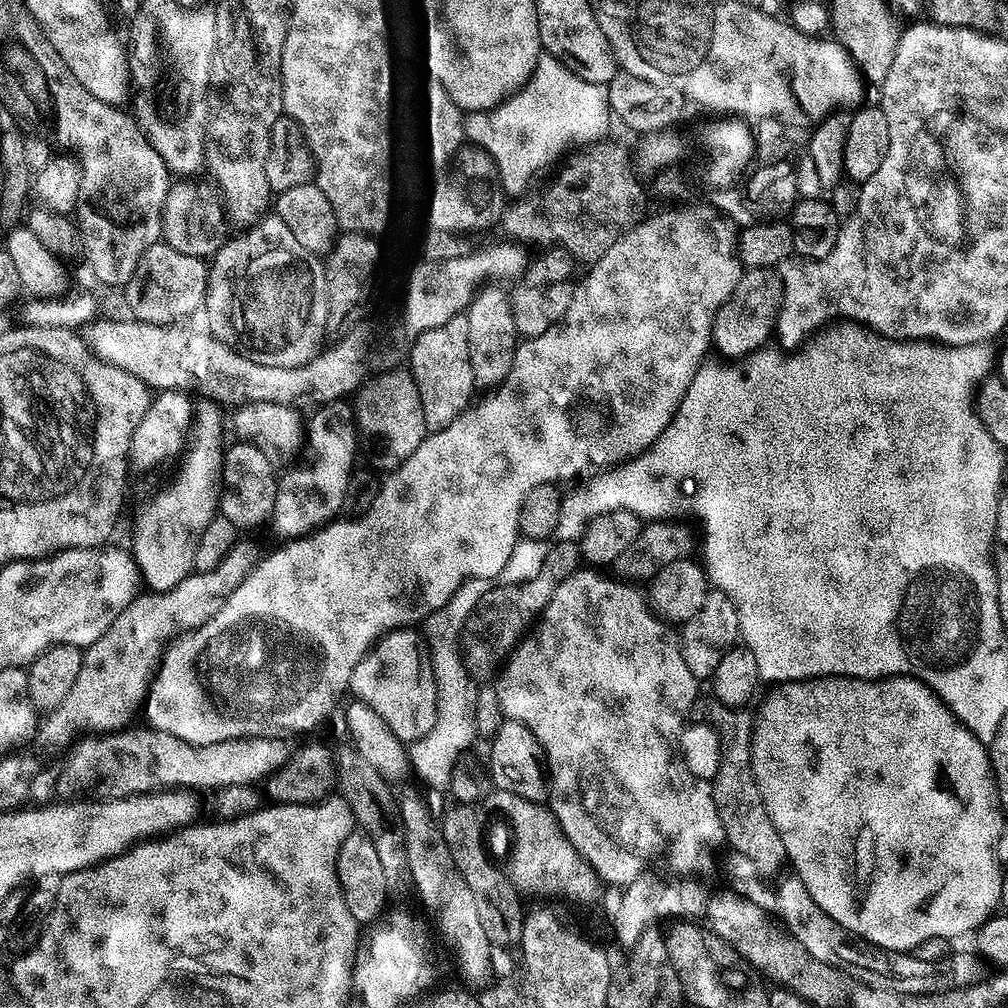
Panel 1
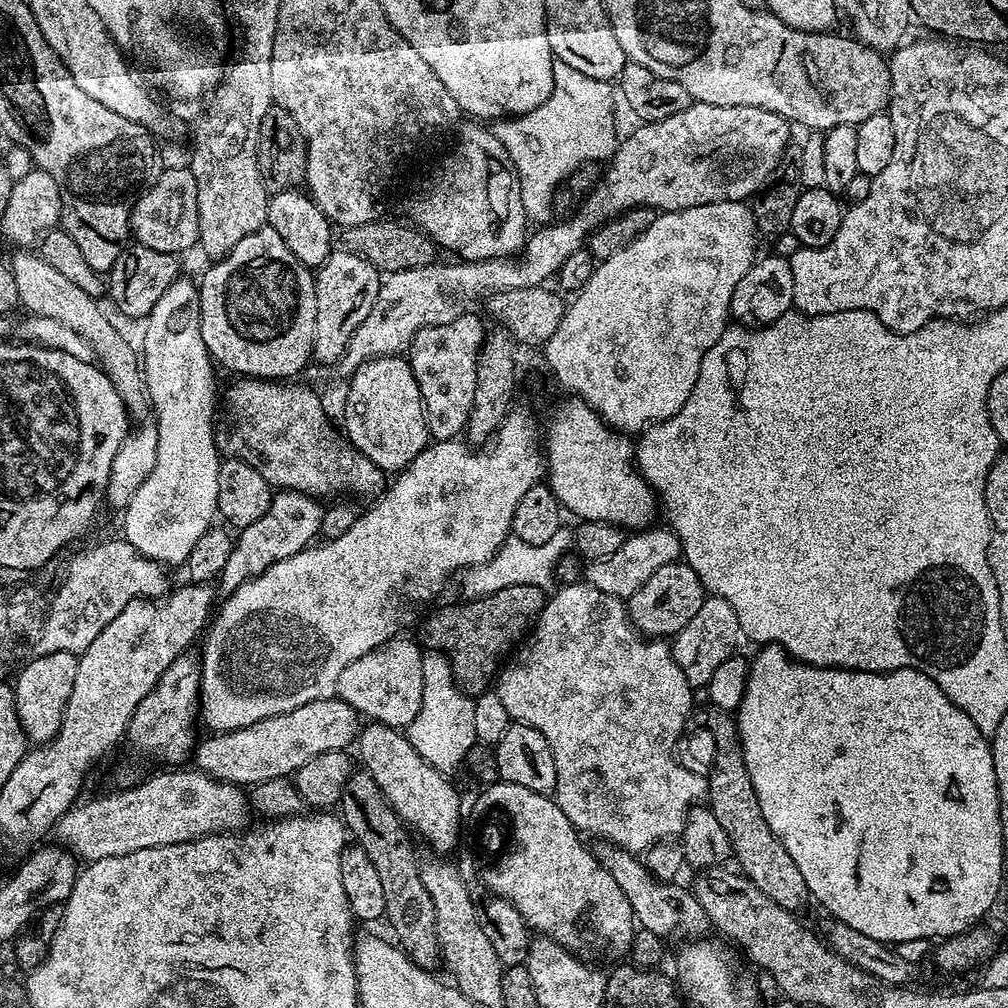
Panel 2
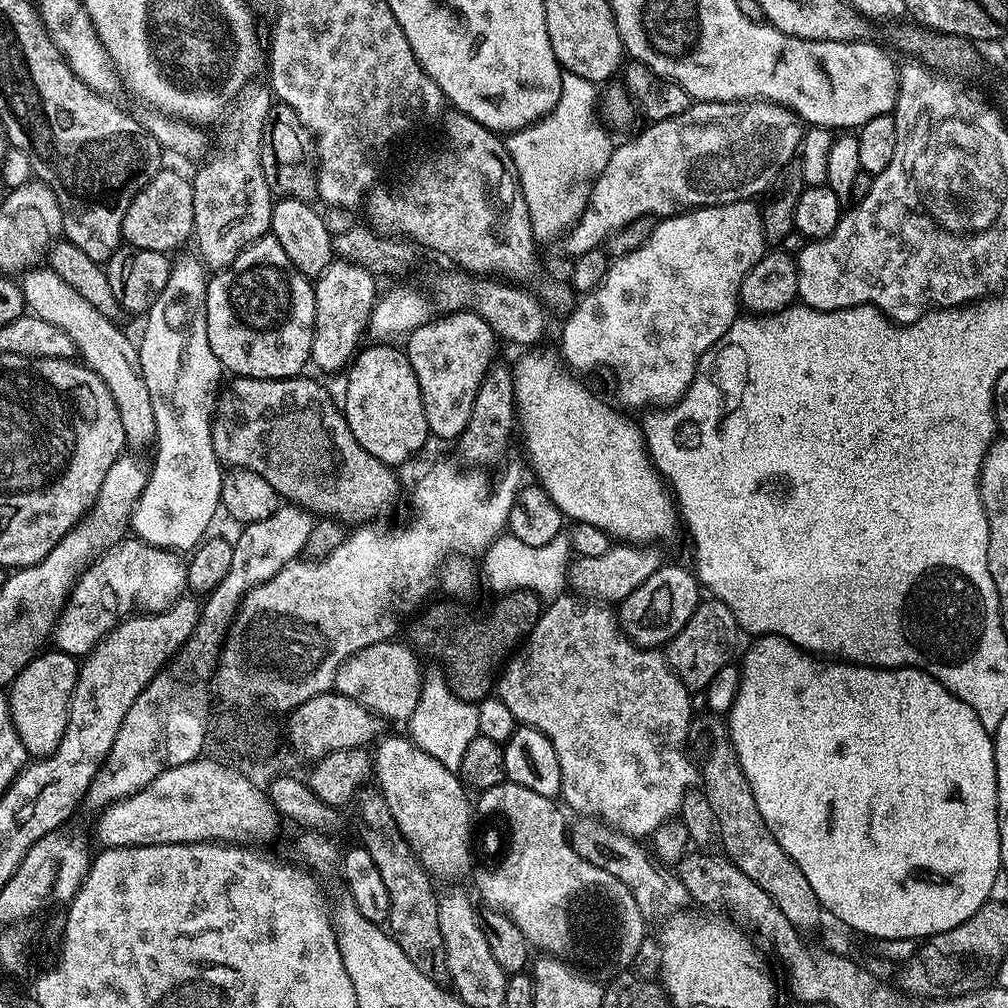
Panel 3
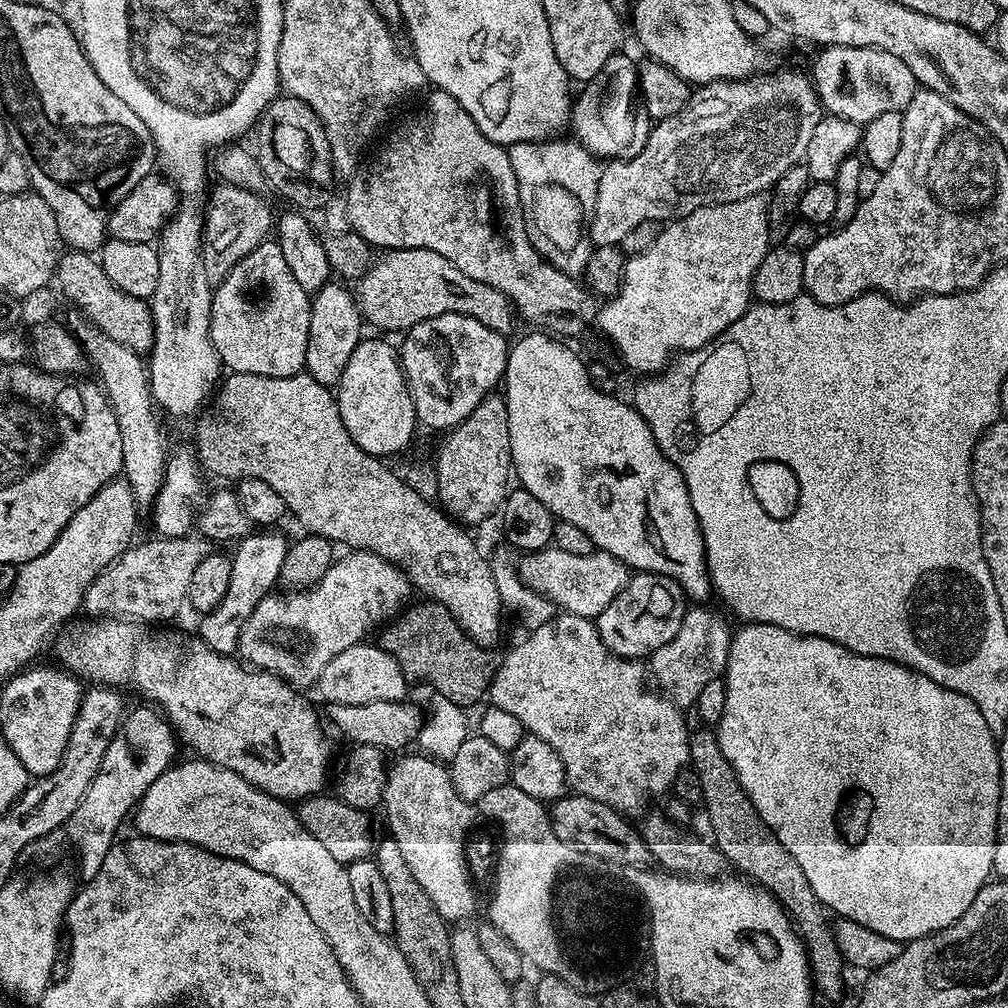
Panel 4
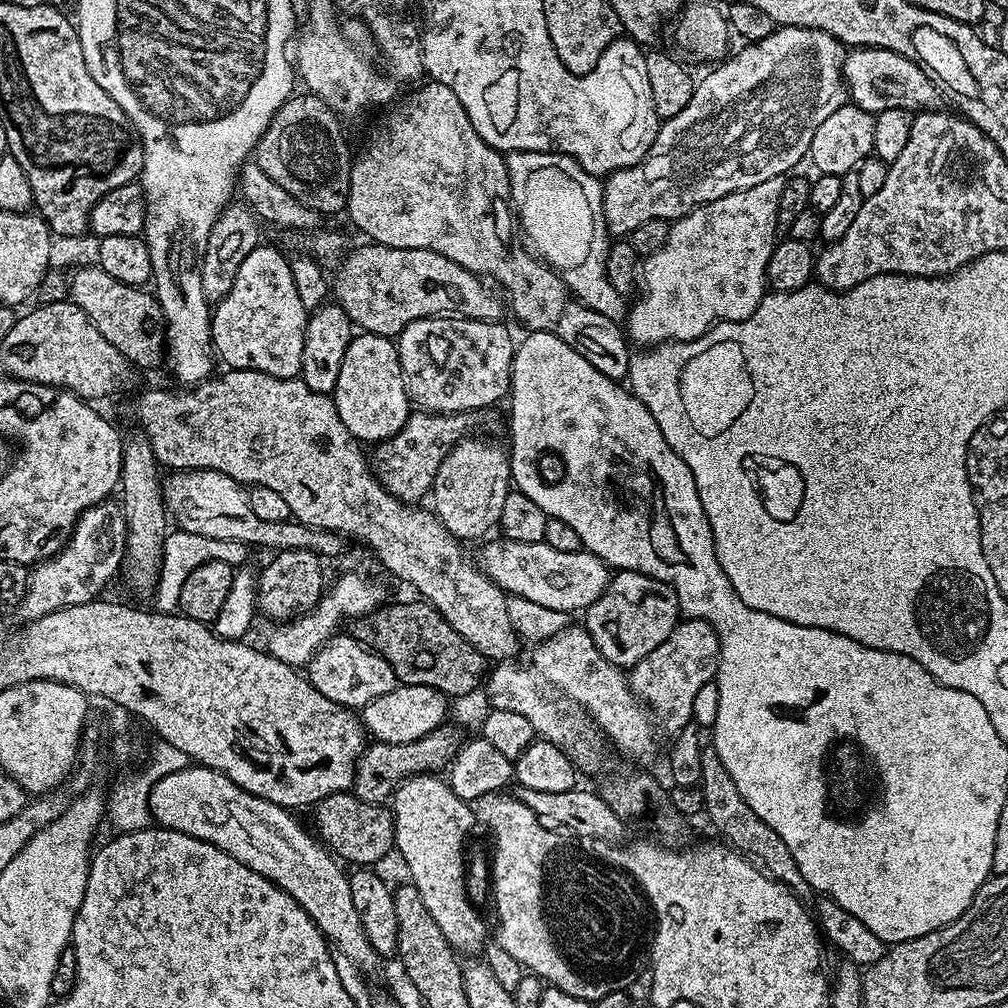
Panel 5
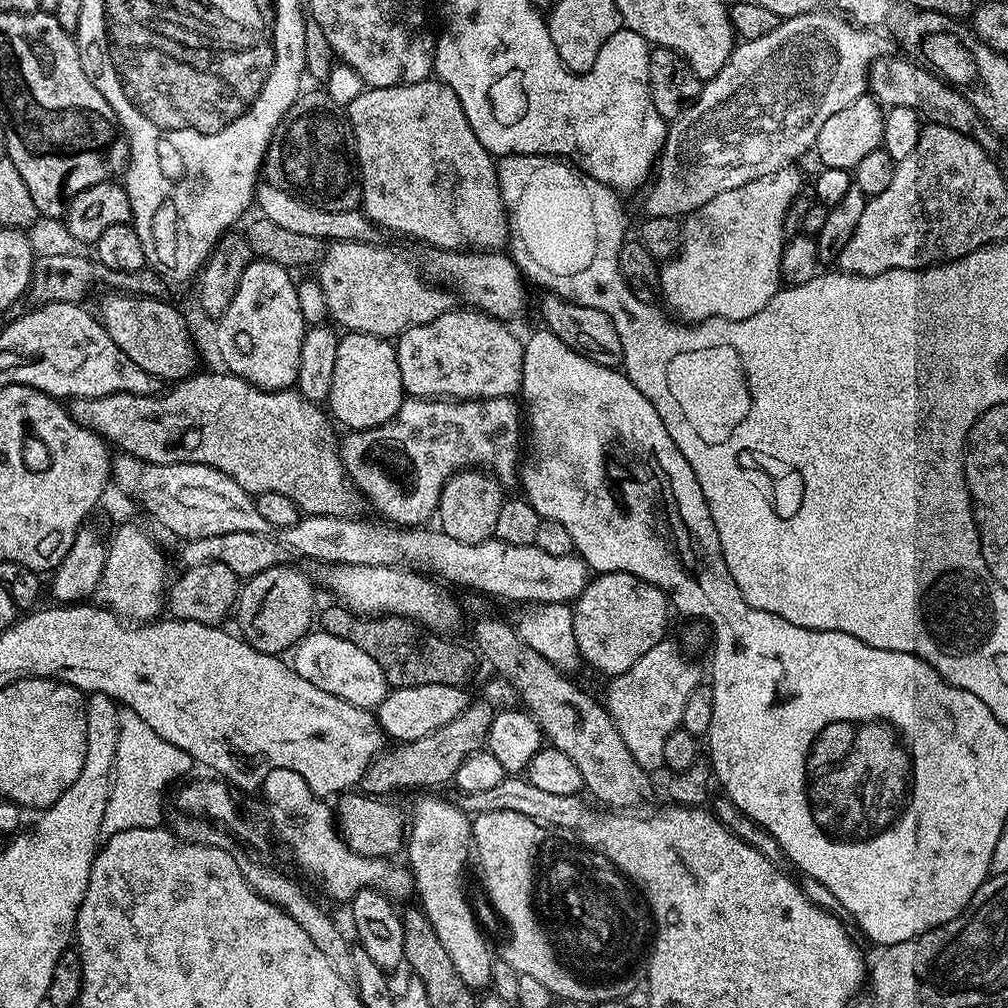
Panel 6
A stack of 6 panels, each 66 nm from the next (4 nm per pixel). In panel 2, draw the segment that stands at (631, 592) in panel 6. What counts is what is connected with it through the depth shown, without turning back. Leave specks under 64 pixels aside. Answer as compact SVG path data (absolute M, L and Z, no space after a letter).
M677 562L662 566L658 574L653 574L646 586L639 588L626 601L628 619L637 632L648 638L672 638L698 614L706 598L706 585L694 574L687 562Z

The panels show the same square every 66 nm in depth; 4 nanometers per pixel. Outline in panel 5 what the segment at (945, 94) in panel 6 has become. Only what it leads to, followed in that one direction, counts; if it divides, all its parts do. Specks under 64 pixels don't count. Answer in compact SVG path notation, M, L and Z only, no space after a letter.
M858 48L844 58L844 82L851 103L870 113L882 110L936 110L941 107L941 89L921 65L885 48Z

